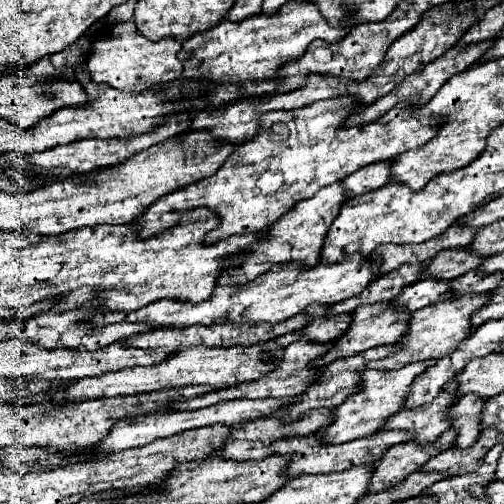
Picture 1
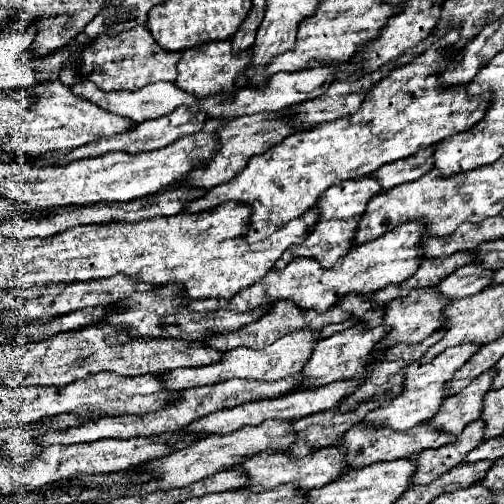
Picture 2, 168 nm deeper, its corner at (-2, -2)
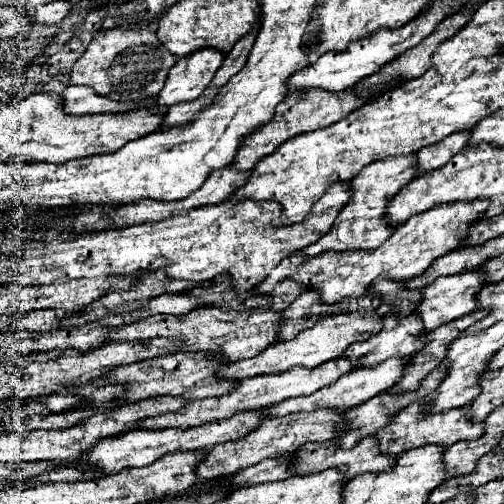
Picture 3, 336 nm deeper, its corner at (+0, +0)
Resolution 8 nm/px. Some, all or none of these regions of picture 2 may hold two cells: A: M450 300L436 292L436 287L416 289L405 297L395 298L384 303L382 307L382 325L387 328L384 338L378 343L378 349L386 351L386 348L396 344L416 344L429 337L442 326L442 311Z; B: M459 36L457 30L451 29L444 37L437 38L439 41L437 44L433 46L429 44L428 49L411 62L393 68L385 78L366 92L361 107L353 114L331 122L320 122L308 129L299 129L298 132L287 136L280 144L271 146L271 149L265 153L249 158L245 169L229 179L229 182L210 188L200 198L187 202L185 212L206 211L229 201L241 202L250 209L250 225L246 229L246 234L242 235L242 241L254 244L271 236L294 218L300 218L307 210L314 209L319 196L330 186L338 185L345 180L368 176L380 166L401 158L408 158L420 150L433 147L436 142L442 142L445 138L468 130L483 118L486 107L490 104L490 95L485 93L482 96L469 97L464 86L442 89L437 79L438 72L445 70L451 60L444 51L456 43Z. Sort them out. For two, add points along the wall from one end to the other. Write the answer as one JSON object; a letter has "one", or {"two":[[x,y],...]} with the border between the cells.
{"A":"one","B":"one"}

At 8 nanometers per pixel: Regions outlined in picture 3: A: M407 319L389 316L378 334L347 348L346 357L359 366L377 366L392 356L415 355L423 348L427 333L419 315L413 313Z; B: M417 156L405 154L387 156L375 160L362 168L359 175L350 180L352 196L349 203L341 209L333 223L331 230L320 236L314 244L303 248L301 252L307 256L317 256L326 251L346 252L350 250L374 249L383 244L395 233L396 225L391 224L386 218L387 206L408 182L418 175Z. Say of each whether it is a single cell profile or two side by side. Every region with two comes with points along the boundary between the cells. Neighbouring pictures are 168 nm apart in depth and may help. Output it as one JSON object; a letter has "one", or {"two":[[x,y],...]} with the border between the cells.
{"A":"one","B":"one"}

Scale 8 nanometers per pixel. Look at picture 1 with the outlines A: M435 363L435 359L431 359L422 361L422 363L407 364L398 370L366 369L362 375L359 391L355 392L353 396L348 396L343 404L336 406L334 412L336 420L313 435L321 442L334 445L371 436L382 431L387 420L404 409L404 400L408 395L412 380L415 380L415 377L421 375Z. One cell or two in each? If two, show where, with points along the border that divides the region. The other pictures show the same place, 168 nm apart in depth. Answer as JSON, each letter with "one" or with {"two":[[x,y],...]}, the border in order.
{"A":"one"}

